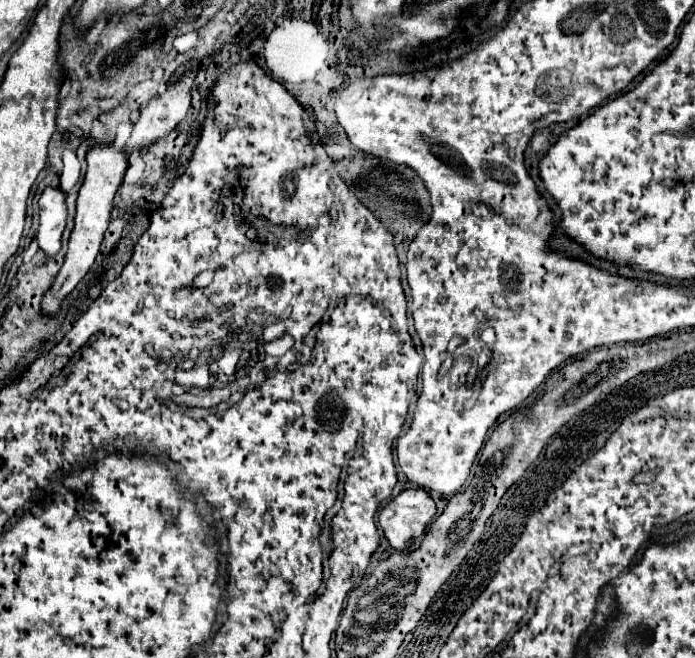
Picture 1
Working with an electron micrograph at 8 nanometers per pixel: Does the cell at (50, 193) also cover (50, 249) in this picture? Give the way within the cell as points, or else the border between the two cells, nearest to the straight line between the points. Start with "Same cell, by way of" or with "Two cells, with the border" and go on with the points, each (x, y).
Same cell, by way of (48, 237)

